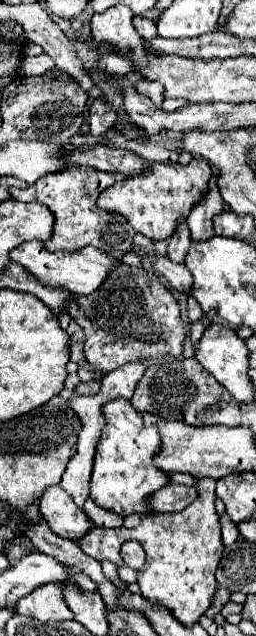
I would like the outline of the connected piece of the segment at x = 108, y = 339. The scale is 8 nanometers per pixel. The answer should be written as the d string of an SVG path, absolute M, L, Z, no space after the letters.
M116 263L114 269L110 271L110 275L106 277L106 281L102 283L102 287L100 287L98 291L94 291L94 295L86 295L86 301L82 301L82 297L78 295L78 307L70 307L68 315L82 327L82 331L84 331L84 335L86 335L86 341L84 341L84 355L86 355L86 361L88 361L90 365L94 365L96 371L102 371L102 375L106 375L106 373L114 371L116 367L120 367L120 365L124 365L124 363L128 363L128 361L134 361L134 359L150 359L150 357L152 357L152 359L164 359L166 355L168 355L168 357L178 357L178 355L182 353L182 343L184 343L184 335L186 335L186 333L184 333L182 317L180 317L180 305L178 305L178 301L174 299L172 291L160 283L160 277L158 277L156 273L144 269L144 267L130 267L130 265L126 265L126 263Z

